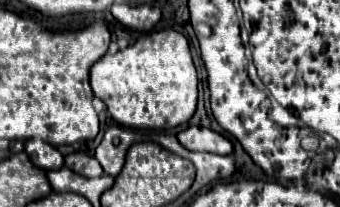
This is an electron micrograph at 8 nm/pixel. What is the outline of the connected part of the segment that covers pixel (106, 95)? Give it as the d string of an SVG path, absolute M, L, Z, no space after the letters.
M164 29L164 31L152 31L140 35L124 51L116 48L116 44L117 36L112 35L106 55L98 59L98 63L94 63L90 69L92 91L96 97L100 97L106 103L112 119L130 129L158 129L158 131L168 131L190 121L196 111L198 79L186 37L174 29Z

